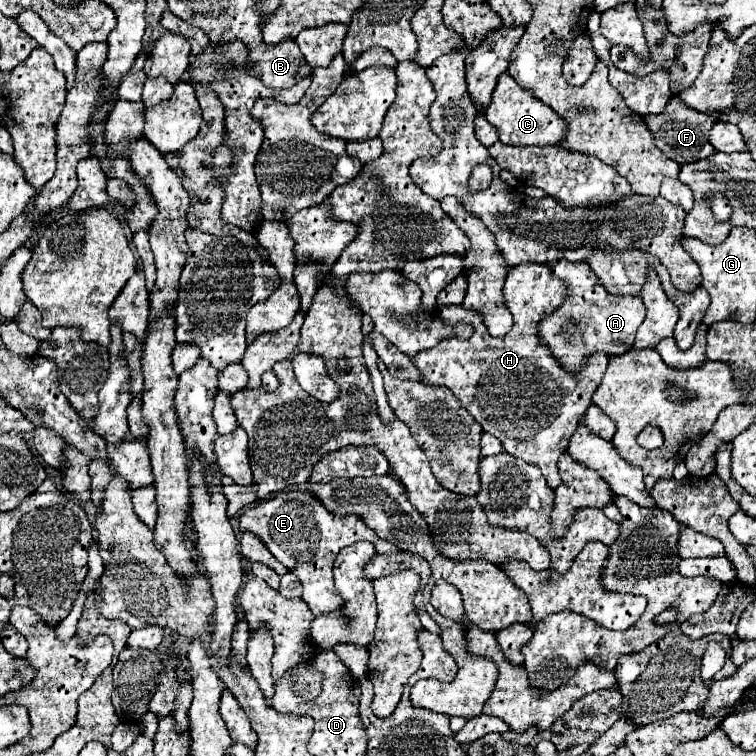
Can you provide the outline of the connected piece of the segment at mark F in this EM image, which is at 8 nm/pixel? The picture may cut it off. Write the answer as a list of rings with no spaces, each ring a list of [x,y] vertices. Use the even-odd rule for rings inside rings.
[[[672,96],[670,102],[666,104],[666,110],[656,116],[646,116],[644,118],[646,128],[650,130],[654,144],[658,150],[662,150],[668,158],[672,158],[678,164],[690,164],[702,158],[708,158],[714,154],[714,146],[708,142],[708,132],[714,124],[714,120],[706,114],[698,114],[698,110],[690,110],[686,104],[680,102],[678,96]]]

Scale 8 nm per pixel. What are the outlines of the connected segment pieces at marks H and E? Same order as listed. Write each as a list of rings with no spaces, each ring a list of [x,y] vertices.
[[[528,262],[528,264],[516,266],[508,272],[506,286],[504,286],[506,306],[514,318],[514,326],[506,336],[492,338],[486,332],[482,316],[474,310],[466,310],[464,306],[442,306],[438,310],[438,318],[450,326],[456,326],[456,324],[472,326],[472,336],[468,340],[460,340],[460,338],[440,340],[434,348],[422,350],[410,358],[412,364],[420,370],[420,382],[424,382],[428,386],[440,386],[442,384],[448,390],[452,390],[452,394],[458,396],[462,406],[480,422],[484,432],[490,432],[492,436],[496,436],[502,442],[506,452],[516,454],[516,458],[522,458],[530,464],[536,464],[542,470],[542,474],[544,474],[544,478],[552,490],[558,488],[558,484],[560,484],[560,474],[556,468],[558,456],[566,450],[572,434],[576,432],[578,422],[582,420],[588,406],[592,404],[592,394],[600,386],[602,376],[606,372],[606,366],[612,358],[606,352],[596,352],[594,356],[584,358],[580,362],[578,380],[554,358],[554,374],[552,374],[552,368],[548,368],[546,356],[554,356],[554,354],[550,352],[548,346],[544,346],[540,342],[538,324],[548,314],[552,314],[556,308],[560,308],[562,302],[566,300],[566,296],[568,296],[566,282],[560,280],[552,272],[552,268],[548,268],[546,264],[530,264]]]
[[[280,492],[252,508],[246,508],[240,516],[240,532],[252,532],[258,536],[272,556],[302,582],[302,600],[314,616],[344,608],[344,600],[338,594],[332,576],[336,554],[354,542],[378,540],[374,530],[370,530],[360,518],[330,514],[310,492]]]

